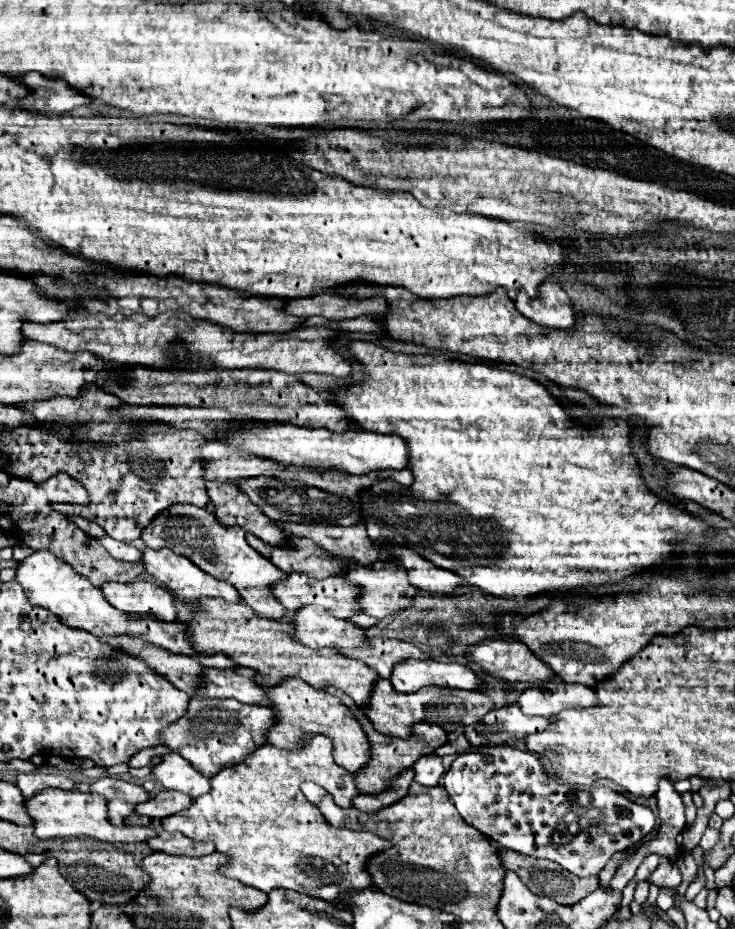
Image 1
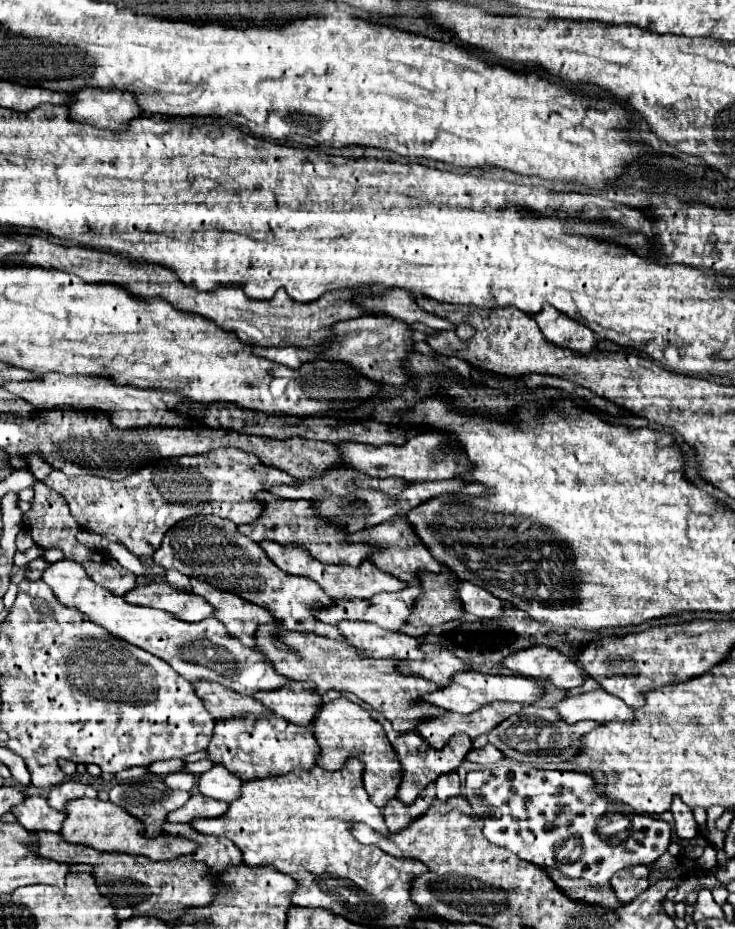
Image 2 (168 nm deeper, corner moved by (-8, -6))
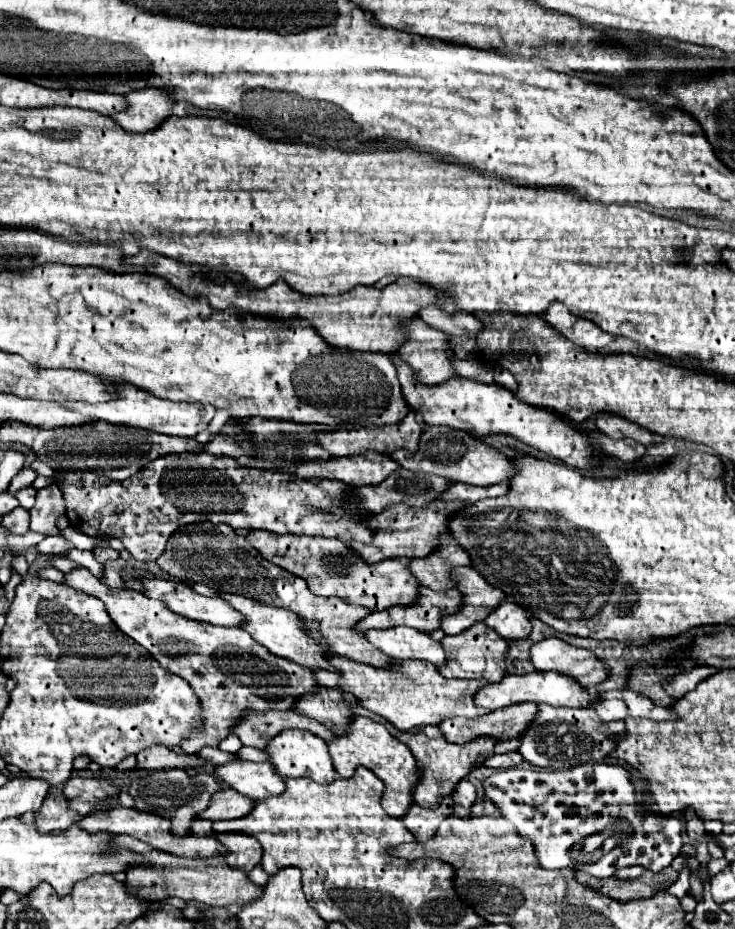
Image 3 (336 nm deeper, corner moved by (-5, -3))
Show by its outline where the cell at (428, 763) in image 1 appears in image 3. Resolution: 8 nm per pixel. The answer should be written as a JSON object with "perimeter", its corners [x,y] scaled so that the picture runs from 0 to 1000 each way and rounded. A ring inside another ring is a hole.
{"perimeter":[[[637,839],[620,843],[615,851],[615,873],[620,877],[639,877],[639,867],[648,862],[648,849]]]}

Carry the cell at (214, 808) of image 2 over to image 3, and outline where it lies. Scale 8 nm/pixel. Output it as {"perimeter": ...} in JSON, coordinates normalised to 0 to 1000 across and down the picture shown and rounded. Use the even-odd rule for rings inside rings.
{"perimeter":[[[299,849],[288,856],[286,867],[280,873],[272,875],[275,882],[297,884],[297,882],[324,882],[329,877],[340,875],[340,864],[343,860],[335,860],[332,856],[324,856],[321,851],[313,849]]]}

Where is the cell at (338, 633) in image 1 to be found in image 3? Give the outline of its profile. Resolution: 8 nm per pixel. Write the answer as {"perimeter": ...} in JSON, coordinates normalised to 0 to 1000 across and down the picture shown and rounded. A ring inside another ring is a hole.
{"perimeter":[[[558,675],[501,677],[493,679],[493,684],[533,709],[574,709],[588,716],[601,716],[607,712],[607,703],[596,690]]]}

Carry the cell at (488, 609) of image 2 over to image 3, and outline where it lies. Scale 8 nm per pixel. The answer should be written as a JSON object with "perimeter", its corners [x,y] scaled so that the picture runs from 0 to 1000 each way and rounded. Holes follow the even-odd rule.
{"perimeter":[[[683,647],[672,660],[667,660],[659,671],[667,673],[678,684],[683,686],[718,686],[721,681],[721,668],[718,668],[718,658],[713,658],[707,651],[694,649],[694,647]]]}

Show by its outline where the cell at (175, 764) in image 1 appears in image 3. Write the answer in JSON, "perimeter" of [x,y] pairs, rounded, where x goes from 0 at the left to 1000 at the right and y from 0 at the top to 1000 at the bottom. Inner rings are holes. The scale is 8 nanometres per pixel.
{"perimeter":[[[313,819],[307,823],[297,823],[291,828],[291,836],[340,860],[362,860],[362,856],[384,854],[384,836],[373,834],[373,828],[362,819]]]}

